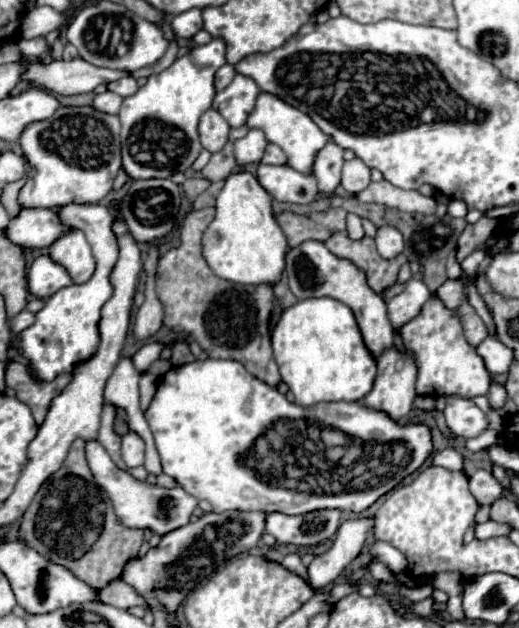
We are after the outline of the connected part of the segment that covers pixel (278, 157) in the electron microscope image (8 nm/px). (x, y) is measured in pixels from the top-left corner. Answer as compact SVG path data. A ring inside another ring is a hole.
M268 144L262 156L262 164L286 164L286 154L276 144Z

